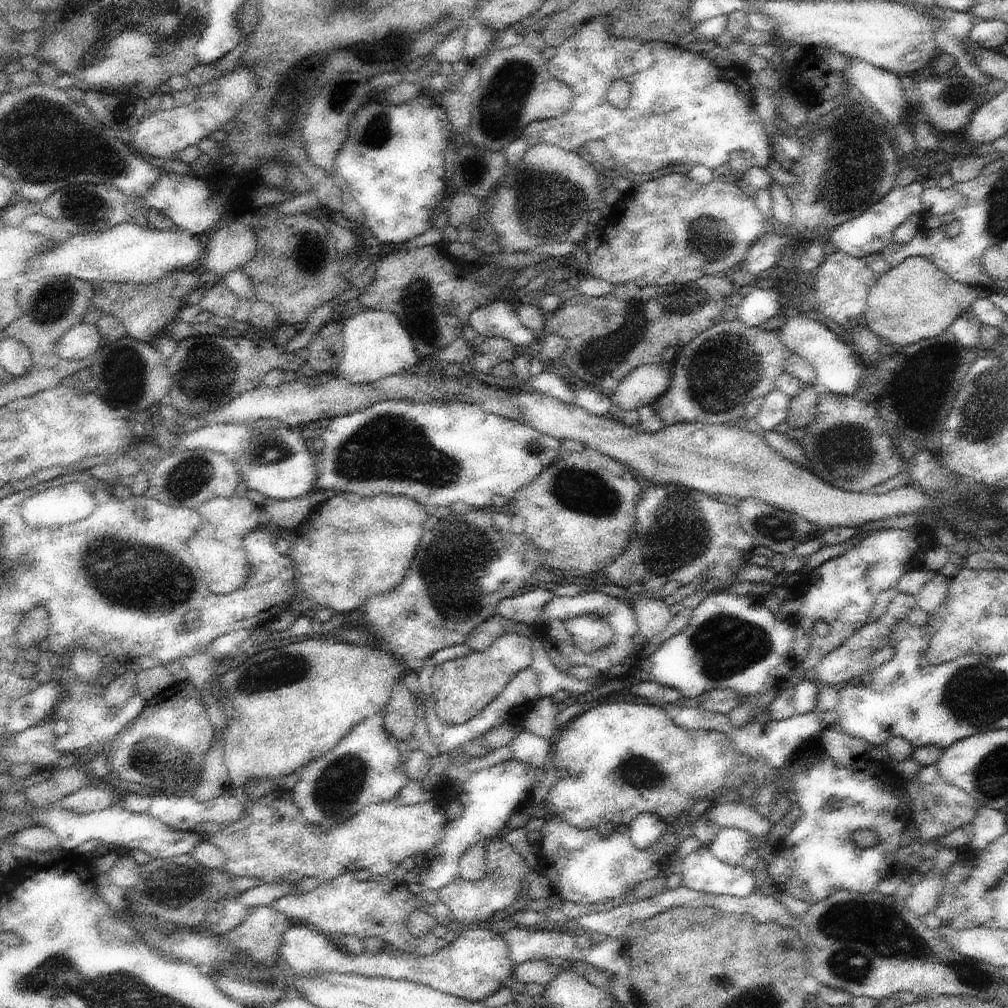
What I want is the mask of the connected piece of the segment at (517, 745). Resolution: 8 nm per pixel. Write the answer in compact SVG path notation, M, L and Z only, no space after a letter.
M522 729L509 744L514 752L514 760L535 767L542 767L549 759L550 742L531 730Z

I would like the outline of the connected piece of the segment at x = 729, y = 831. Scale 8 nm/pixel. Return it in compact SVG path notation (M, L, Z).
M724 827L709 844L709 852L716 858L731 865L744 866L745 858L753 849L750 848L751 834L738 827Z

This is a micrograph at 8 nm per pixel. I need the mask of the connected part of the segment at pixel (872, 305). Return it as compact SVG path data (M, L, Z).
M914 254L877 278L867 298L865 324L884 342L908 346L944 334L976 299L989 299L992 293L983 286L956 282L931 260Z

